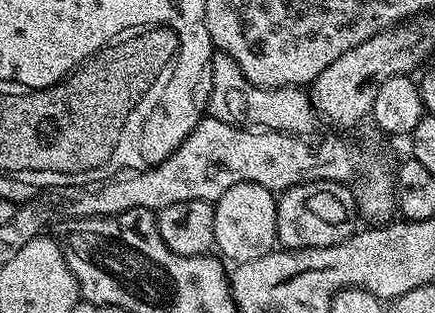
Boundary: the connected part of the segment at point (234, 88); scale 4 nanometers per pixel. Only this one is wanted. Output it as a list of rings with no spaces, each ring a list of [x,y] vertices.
[[[219,51],[213,52],[210,66],[212,90],[208,92],[207,112],[231,125],[259,127],[277,133],[307,134],[308,124],[314,118],[309,94],[300,87],[286,89],[263,89],[250,83],[242,75],[238,63]]]

